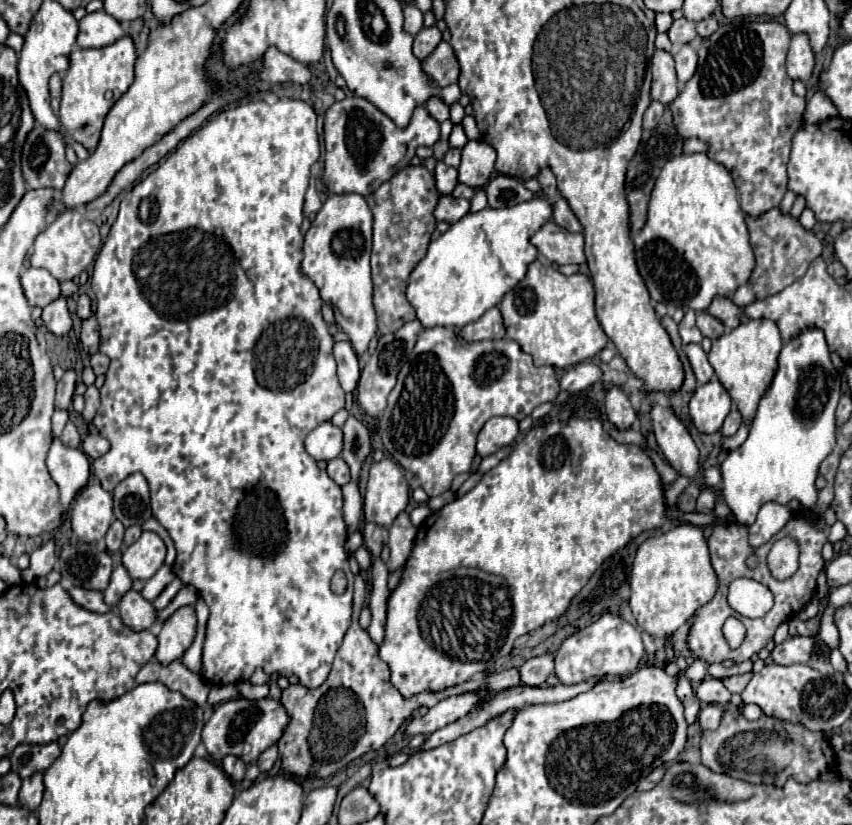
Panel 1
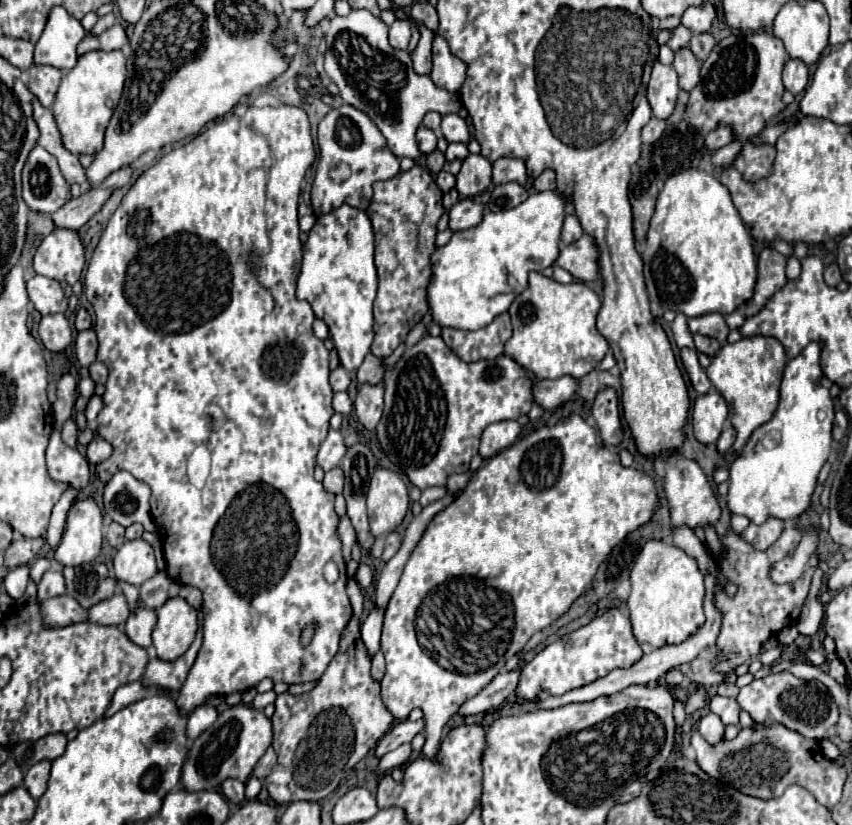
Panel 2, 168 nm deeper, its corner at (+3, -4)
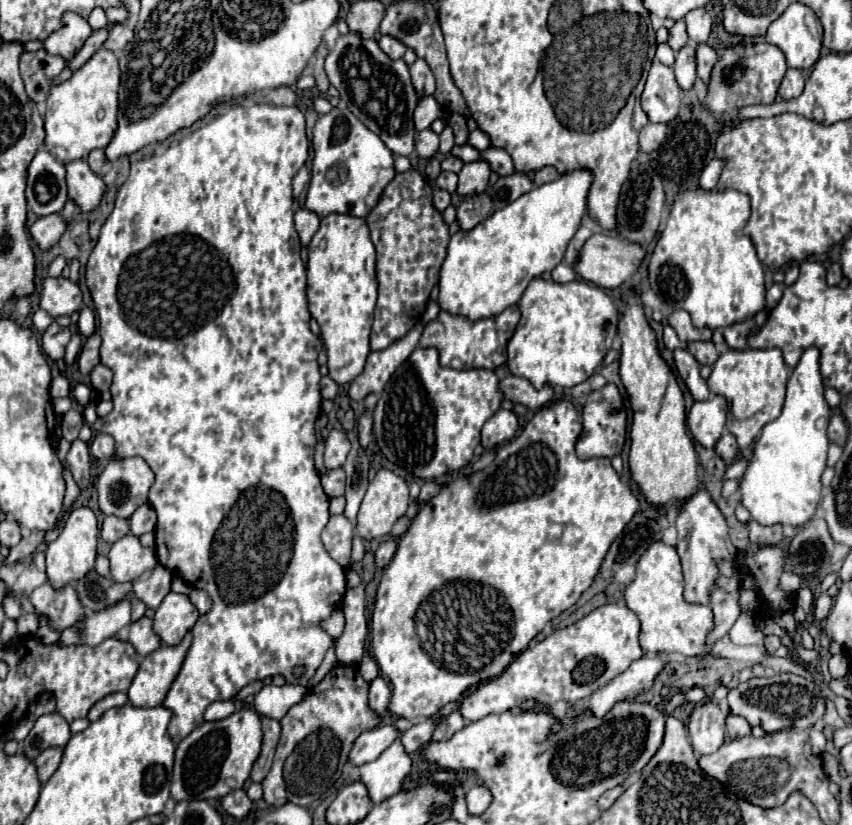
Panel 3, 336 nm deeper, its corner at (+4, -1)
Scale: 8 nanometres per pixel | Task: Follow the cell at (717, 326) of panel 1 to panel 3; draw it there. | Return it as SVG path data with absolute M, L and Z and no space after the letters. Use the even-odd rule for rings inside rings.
M692 342L688 344L688 352L702 364L702 366L712 366L718 360L718 352L712 342Z

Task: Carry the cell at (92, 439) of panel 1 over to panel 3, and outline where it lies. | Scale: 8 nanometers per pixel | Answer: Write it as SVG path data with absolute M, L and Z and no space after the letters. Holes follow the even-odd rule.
M96 434L90 442L90 454L96 460L110 460L114 456L114 438L108 434Z

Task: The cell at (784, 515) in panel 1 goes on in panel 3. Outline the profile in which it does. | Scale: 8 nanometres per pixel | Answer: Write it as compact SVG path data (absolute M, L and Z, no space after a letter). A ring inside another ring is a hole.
M748 522L750 530L750 544L762 544L762 546L776 546L782 540L782 526L762 526L758 522Z

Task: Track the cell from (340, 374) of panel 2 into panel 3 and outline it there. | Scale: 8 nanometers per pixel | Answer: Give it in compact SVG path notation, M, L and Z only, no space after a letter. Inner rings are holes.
M322 376L320 380L320 394L324 400L334 400L338 394L338 384L330 376Z

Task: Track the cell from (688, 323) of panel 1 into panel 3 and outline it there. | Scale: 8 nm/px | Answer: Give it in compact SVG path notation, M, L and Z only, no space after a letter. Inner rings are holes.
M664 326L664 346L666 346L668 350L676 350L676 348L686 348L686 344L678 340L676 332L674 332L674 330L670 328L670 326Z

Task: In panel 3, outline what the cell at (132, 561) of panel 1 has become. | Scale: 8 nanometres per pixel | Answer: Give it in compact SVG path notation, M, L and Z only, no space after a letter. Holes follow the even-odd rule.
M132 534L116 540L108 552L108 558L110 576L114 582L134 582L158 564L154 548L142 546Z

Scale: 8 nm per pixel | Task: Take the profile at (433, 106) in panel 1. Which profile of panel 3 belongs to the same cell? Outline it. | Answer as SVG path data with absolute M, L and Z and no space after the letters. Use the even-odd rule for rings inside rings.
M422 96L416 110L414 110L414 128L420 132L420 130L426 130L436 118L442 116L442 110L440 106L436 104L434 96Z

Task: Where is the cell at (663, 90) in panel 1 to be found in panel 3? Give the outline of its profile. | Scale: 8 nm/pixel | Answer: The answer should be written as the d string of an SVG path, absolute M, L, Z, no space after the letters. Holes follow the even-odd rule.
M654 60L642 92L642 110L650 122L670 122L680 108L680 88L674 80L674 70Z

